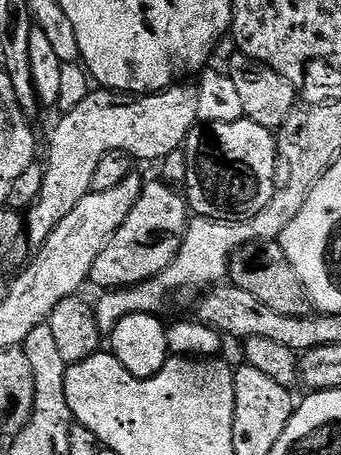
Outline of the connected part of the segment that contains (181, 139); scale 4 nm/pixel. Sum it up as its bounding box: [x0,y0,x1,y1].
[23,82,199,250]

